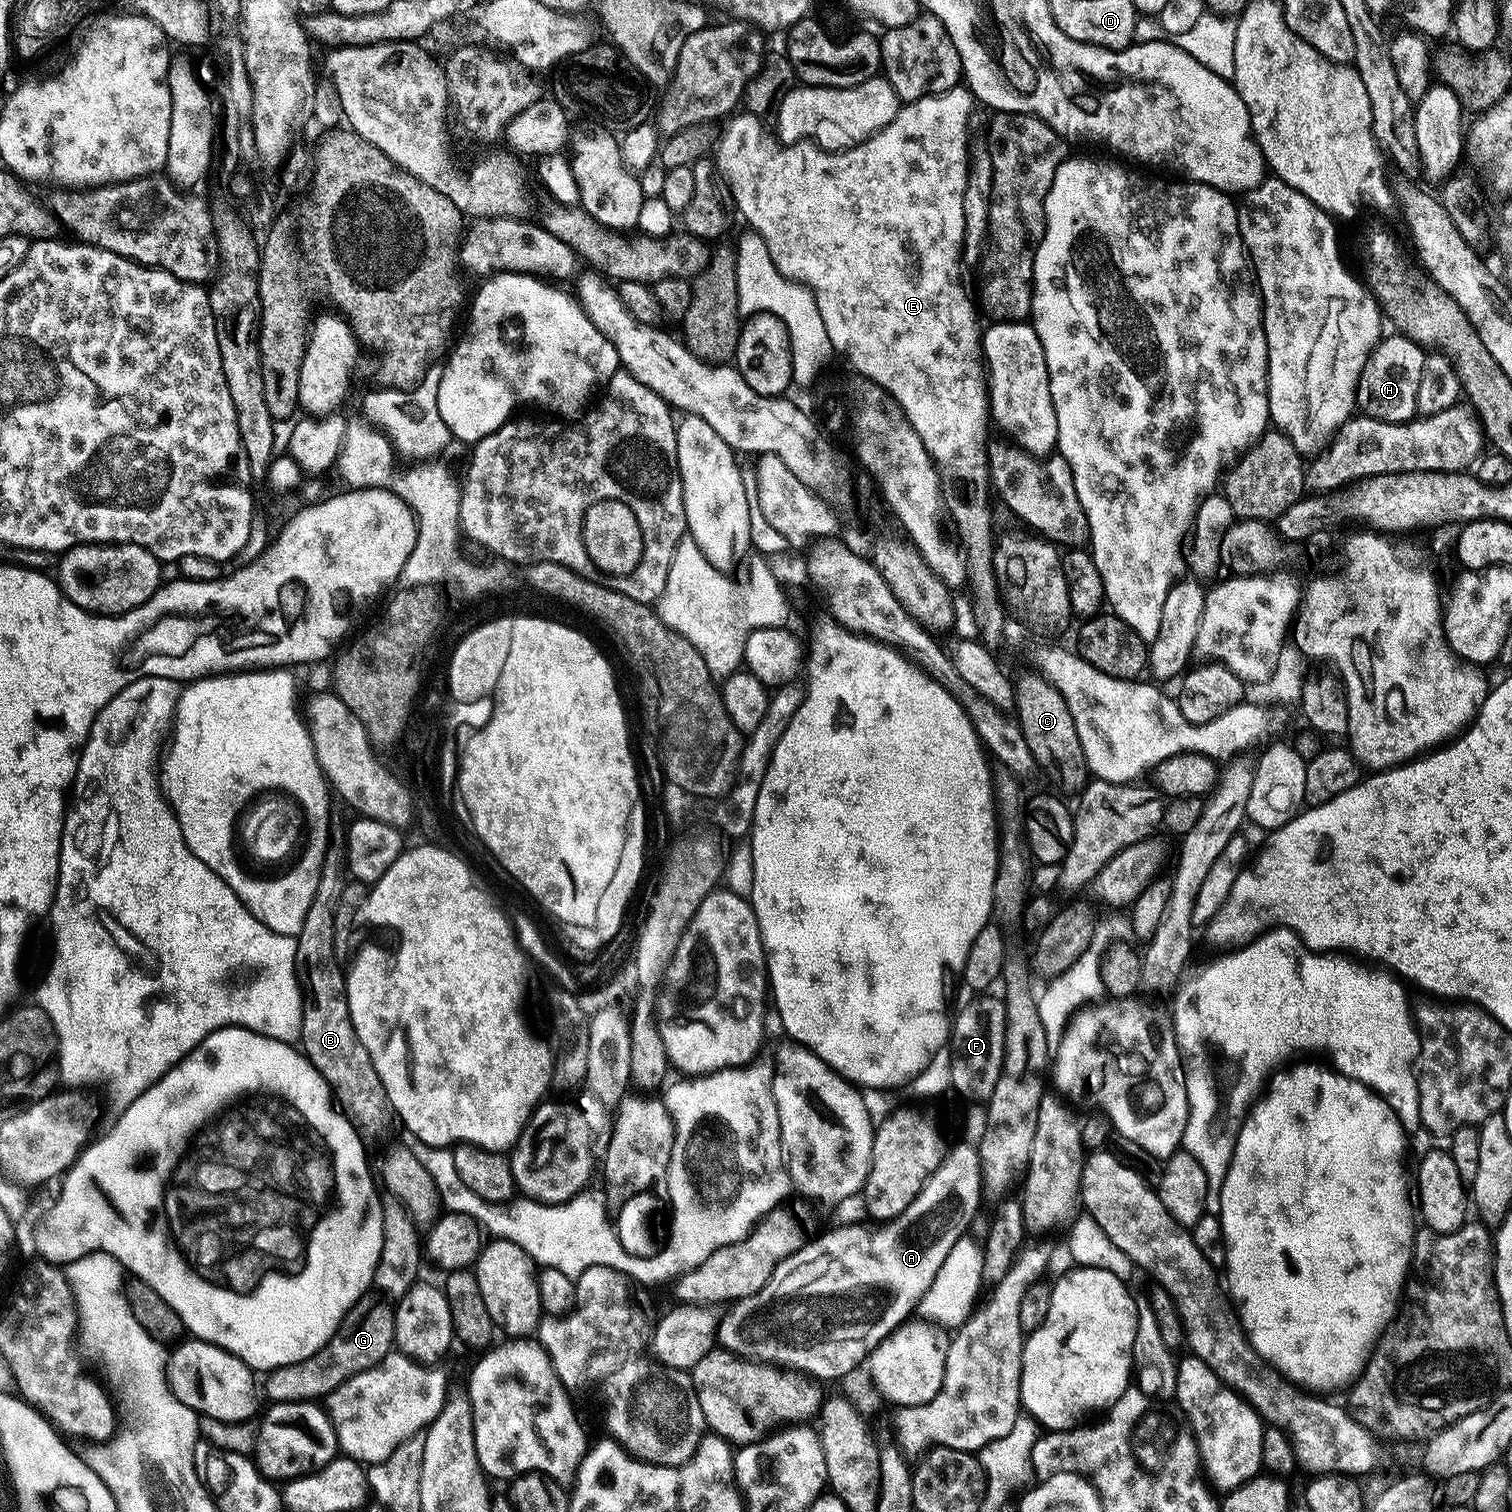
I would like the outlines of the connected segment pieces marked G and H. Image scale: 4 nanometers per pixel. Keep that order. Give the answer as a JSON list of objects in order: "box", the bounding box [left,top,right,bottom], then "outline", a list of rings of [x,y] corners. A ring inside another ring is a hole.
[{"box":[262,1299,396,1404],"outline":[[[375,1299],[359,1300],[345,1314],[344,1321],[337,1326],[336,1333],[328,1339],[328,1343],[310,1354],[310,1358],[271,1369],[265,1375],[268,1377],[262,1380],[263,1399],[265,1396],[272,1404],[316,1402],[328,1397],[335,1388],[342,1386],[342,1382],[354,1378],[354,1374],[362,1374],[362,1370],[378,1366],[382,1358],[393,1351],[396,1342],[396,1314],[387,1303]]]},{"box":[1356,334,1426,424],"outline":[[[1403,334],[1385,335],[1368,354],[1368,361],[1358,378],[1356,405],[1363,415],[1401,424],[1417,415],[1418,386],[1422,379],[1426,352],[1421,345]]]}]

